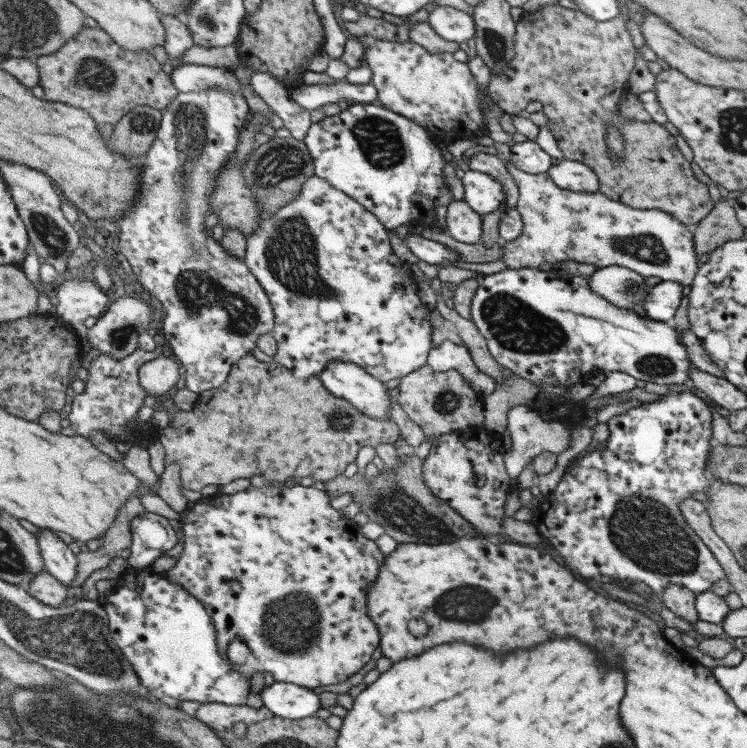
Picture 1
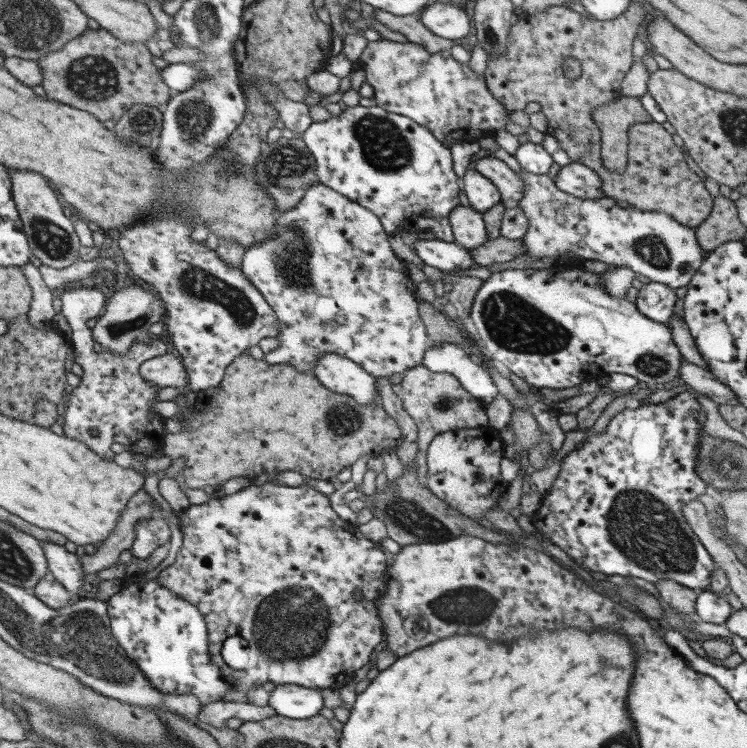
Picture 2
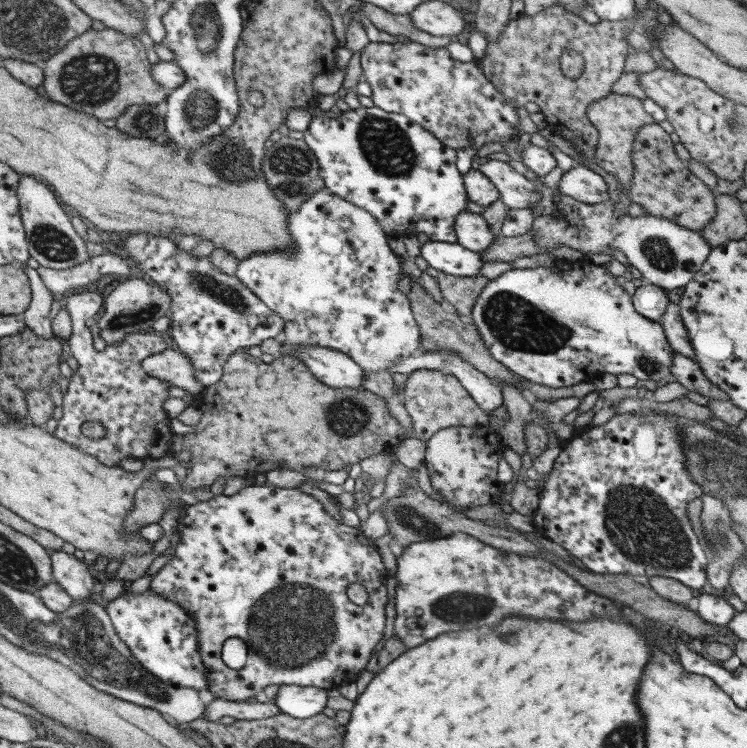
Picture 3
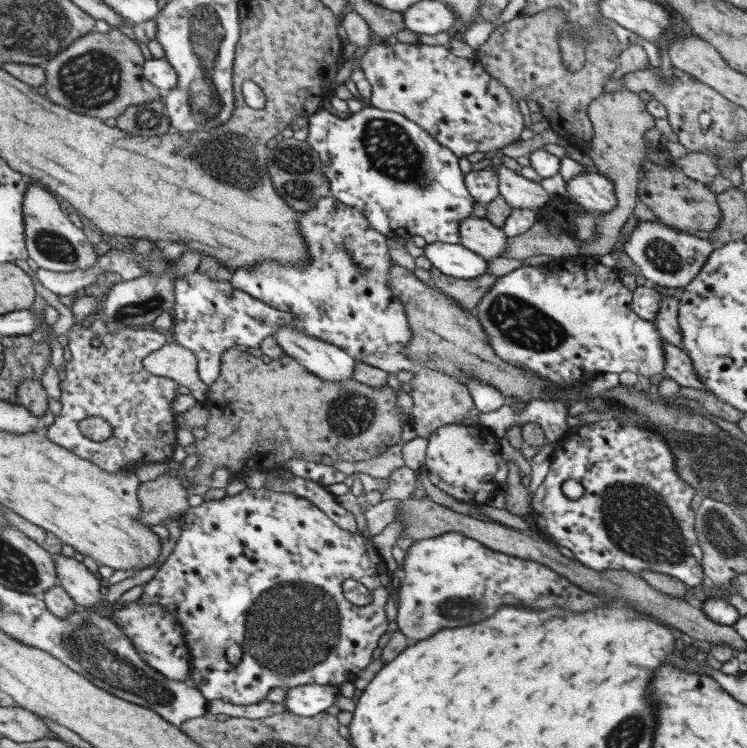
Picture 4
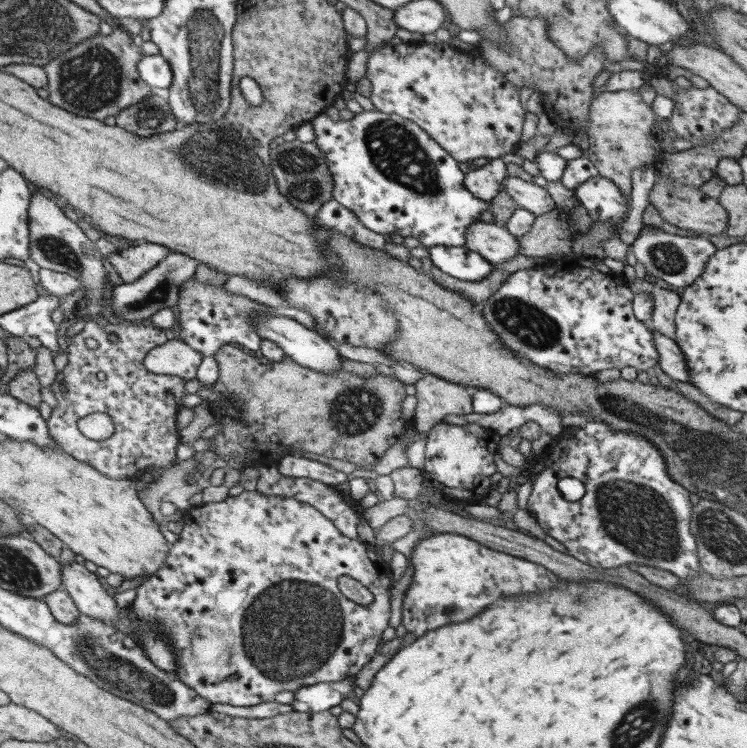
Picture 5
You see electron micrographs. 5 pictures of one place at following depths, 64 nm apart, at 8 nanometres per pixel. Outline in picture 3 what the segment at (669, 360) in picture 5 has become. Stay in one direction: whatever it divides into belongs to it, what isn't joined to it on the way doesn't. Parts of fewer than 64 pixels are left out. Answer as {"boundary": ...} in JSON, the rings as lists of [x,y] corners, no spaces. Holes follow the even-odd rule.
{"boundary":[[[673,351],[670,374],[672,374],[682,386],[685,386],[691,391],[691,396],[700,394],[709,399],[728,400],[725,392],[722,391],[720,387],[712,384],[712,381],[704,376],[698,364],[683,354]]]}

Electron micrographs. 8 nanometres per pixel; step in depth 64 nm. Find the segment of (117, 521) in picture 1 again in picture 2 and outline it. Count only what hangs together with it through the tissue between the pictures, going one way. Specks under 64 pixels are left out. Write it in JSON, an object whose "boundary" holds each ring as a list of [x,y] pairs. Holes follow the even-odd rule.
{"boundary":[[[140,489],[127,502],[111,535],[98,544],[97,552],[91,559],[82,560],[86,576],[93,577],[100,570],[113,566],[123,550],[128,550],[135,539],[135,524],[139,520],[148,520],[158,515],[152,504],[152,498],[144,489]]]}

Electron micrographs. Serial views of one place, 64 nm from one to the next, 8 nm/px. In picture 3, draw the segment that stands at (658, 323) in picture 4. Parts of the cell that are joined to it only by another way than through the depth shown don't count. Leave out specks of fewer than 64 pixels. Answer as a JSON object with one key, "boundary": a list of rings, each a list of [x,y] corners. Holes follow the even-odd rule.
{"boundary":[[[668,302],[666,313],[664,313],[662,320],[659,321],[660,326],[664,328],[664,336],[666,336],[670,347],[672,347],[675,352],[683,354],[696,362],[696,353],[693,351],[692,344],[688,342],[686,328],[684,328],[684,324],[682,324],[679,315],[679,306],[673,304],[673,302]]]}

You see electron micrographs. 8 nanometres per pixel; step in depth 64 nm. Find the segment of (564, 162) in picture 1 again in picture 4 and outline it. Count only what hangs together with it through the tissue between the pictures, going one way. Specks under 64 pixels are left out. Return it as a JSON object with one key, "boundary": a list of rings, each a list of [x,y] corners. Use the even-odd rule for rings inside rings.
{"boundary":[[[600,173],[573,176],[566,182],[566,190],[578,205],[602,216],[617,205],[614,185]]]}

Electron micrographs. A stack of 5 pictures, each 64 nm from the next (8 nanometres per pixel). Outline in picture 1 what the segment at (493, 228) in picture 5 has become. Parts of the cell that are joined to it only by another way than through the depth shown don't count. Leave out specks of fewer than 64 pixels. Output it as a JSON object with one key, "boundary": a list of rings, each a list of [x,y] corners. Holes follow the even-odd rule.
{"boundary":[[[452,199],[447,206],[447,232],[464,244],[483,242],[482,215],[474,212],[465,199]]]}

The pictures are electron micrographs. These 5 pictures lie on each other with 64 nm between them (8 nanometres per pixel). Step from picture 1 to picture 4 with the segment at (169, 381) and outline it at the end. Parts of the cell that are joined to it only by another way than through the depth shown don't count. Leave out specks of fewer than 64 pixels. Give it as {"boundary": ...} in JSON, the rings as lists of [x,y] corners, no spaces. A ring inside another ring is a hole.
{"boundary":[[[166,344],[145,356],[143,368],[152,375],[170,378],[179,386],[186,386],[192,396],[203,401],[210,386],[200,381],[197,372],[198,358],[190,350],[178,344]]]}

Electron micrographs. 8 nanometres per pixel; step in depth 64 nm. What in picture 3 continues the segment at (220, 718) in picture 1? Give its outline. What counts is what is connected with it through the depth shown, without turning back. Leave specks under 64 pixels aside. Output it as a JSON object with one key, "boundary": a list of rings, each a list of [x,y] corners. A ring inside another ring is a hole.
{"boundary":[[[207,699],[204,718],[210,722],[216,722],[222,716],[232,716],[236,720],[260,720],[280,714],[281,710],[269,701],[267,703],[252,703],[250,701],[234,702],[226,699]]]}

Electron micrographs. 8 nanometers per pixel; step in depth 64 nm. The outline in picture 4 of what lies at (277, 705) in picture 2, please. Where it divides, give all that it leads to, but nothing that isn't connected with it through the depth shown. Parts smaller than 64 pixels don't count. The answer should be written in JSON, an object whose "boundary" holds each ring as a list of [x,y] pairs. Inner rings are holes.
{"boundary":[[[340,684],[302,685],[285,689],[283,705],[298,716],[316,716],[334,704],[340,696]]]}

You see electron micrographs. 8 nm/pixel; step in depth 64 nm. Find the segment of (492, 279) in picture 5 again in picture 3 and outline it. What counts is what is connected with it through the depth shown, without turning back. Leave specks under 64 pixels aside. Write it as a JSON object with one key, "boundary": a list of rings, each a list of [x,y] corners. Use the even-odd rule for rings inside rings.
{"boundary":[[[432,267],[426,268],[425,272],[436,280],[444,299],[456,308],[460,316],[472,313],[474,304],[480,297],[483,283],[489,281],[482,279],[480,274],[473,277],[454,276]]]}

